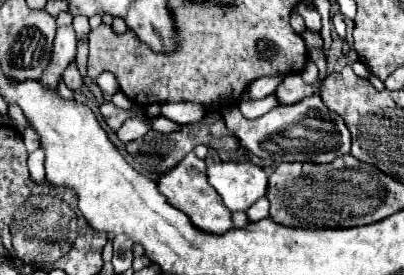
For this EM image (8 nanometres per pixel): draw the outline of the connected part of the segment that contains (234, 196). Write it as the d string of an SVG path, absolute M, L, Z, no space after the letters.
M221 162L221 164L207 166L207 182L215 188L215 192L221 196L221 200L231 212L237 210L245 212L255 200L265 196L267 172L261 170L259 166L253 166L251 162Z

